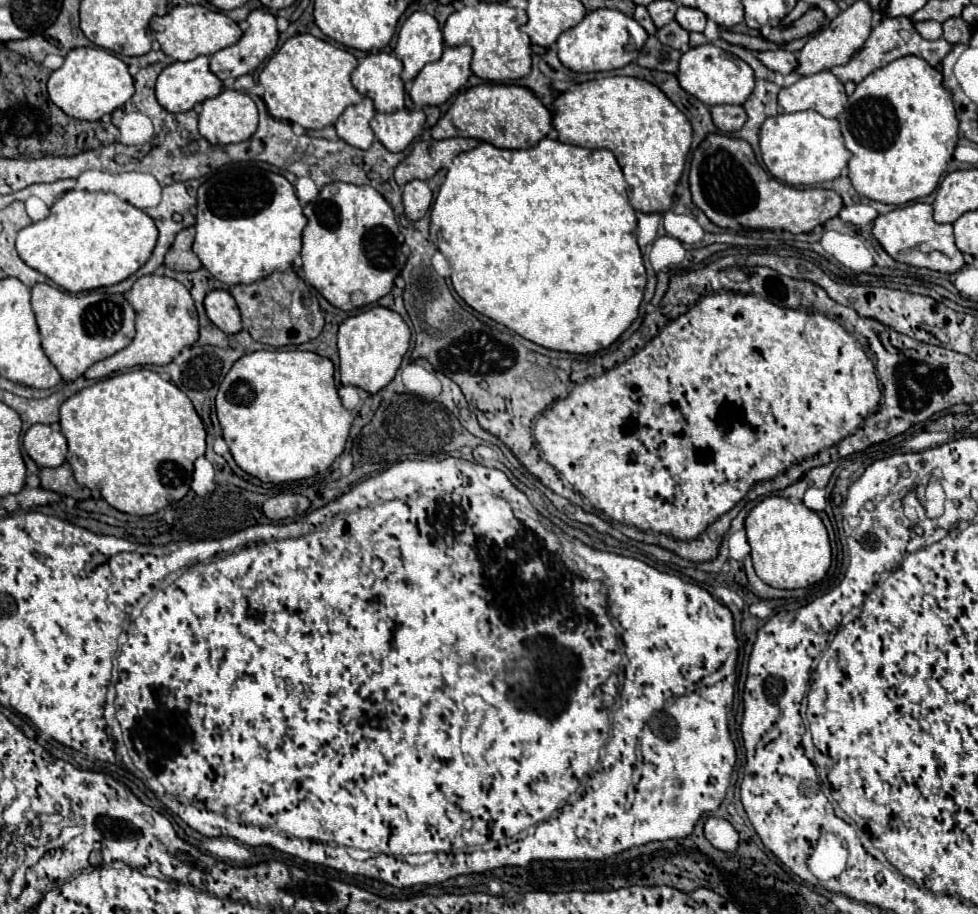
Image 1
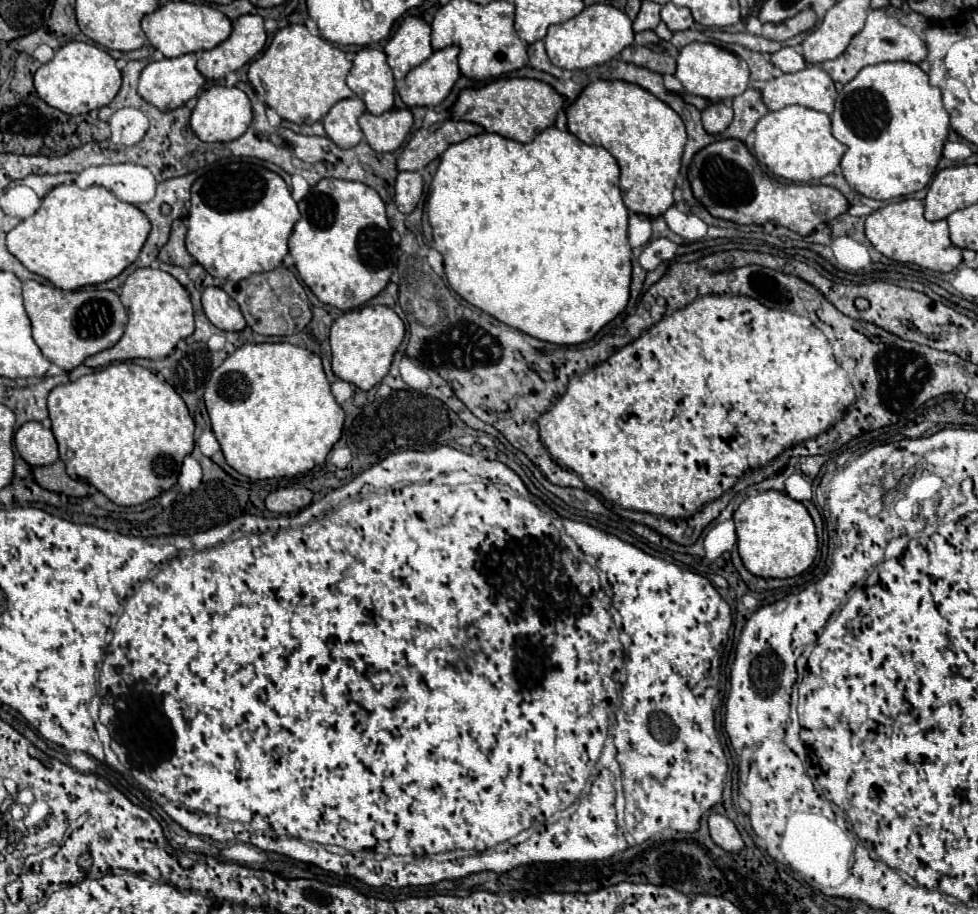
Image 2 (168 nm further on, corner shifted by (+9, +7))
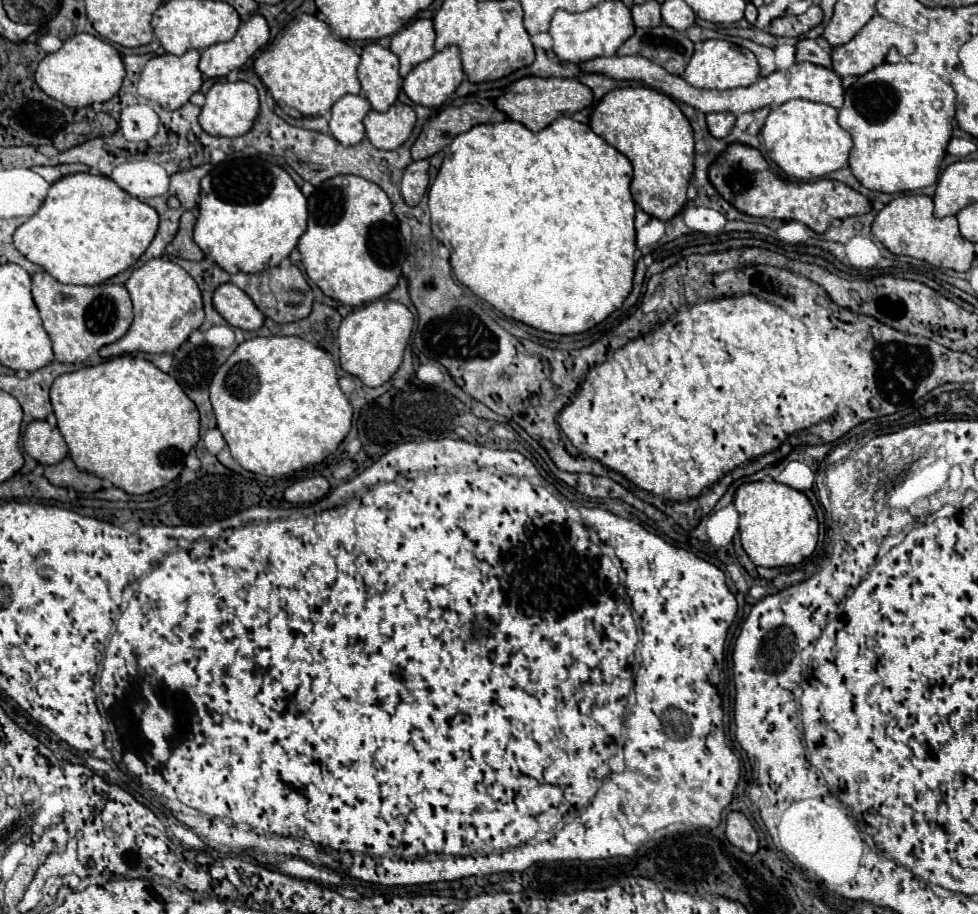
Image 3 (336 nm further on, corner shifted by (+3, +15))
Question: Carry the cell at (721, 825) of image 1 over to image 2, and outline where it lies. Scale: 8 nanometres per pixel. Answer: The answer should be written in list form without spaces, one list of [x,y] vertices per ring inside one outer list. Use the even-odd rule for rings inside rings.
[[[712,814],[710,820],[708,820],[708,826],[710,826],[710,836],[712,840],[724,848],[726,852],[734,852],[738,854],[742,848],[744,848],[744,842],[742,842],[742,836],[740,832],[736,830],[734,822],[726,816],[720,816],[720,814]]]

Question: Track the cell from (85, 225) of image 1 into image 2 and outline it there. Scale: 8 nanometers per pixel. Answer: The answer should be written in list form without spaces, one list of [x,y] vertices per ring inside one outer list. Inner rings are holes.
[[[60,184],[44,198],[40,210],[22,220],[8,236],[8,252],[30,272],[46,278],[60,290],[78,290],[116,278],[140,254],[150,234],[150,222],[136,206],[118,200],[102,186],[78,188]]]

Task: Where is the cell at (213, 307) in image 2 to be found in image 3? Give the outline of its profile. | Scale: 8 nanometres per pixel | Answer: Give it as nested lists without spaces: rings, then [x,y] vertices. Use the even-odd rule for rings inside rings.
[[[232,282],[220,284],[214,290],[214,308],[220,312],[220,316],[242,330],[256,330],[264,322],[264,314],[254,306],[250,296],[242,292]]]

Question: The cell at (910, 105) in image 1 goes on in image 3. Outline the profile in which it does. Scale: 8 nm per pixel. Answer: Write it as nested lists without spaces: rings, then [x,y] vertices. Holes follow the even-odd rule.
[[[908,60],[898,64],[884,62],[858,76],[846,90],[844,106],[838,112],[838,124],[854,140],[848,166],[858,182],[868,190],[888,194],[934,184],[952,136],[954,96],[954,88],[938,74]]]

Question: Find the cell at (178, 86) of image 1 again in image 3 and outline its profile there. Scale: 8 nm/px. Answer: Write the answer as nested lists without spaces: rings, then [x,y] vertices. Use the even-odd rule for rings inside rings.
[[[188,50],[182,56],[172,56],[172,54],[162,54],[162,56],[154,56],[146,62],[142,74],[140,74],[140,82],[138,82],[138,94],[158,102],[162,108],[168,110],[176,110],[180,106],[184,106],[190,96],[194,92],[200,90],[202,86],[202,72],[198,68],[200,62],[200,52],[198,50]]]

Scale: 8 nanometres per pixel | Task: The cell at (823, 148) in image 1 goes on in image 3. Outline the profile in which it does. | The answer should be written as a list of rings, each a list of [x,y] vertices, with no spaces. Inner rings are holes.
[[[790,100],[772,110],[762,128],[764,146],[770,160],[776,162],[788,176],[798,180],[822,178],[844,168],[852,148],[852,138],[844,128],[838,126],[836,114],[838,112],[832,106],[810,100]]]

